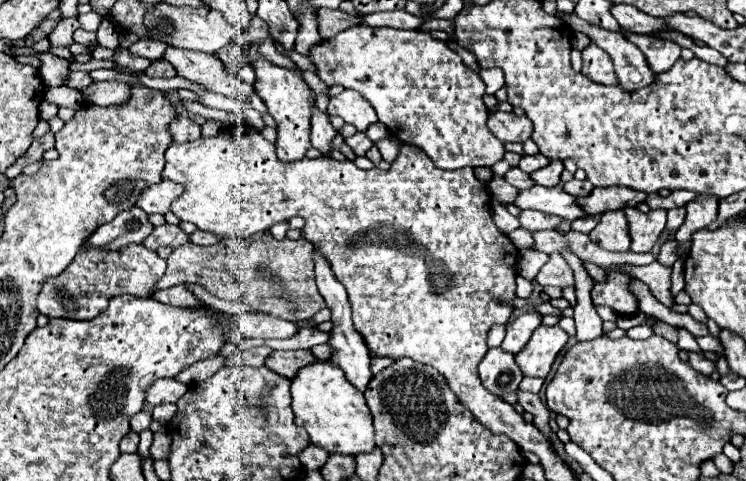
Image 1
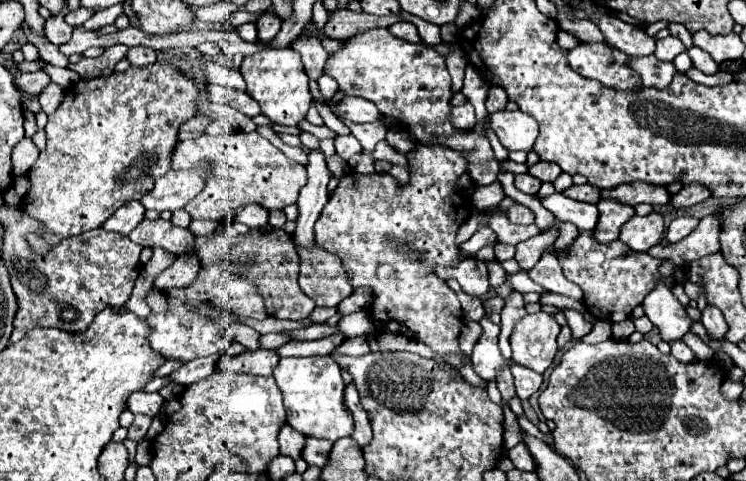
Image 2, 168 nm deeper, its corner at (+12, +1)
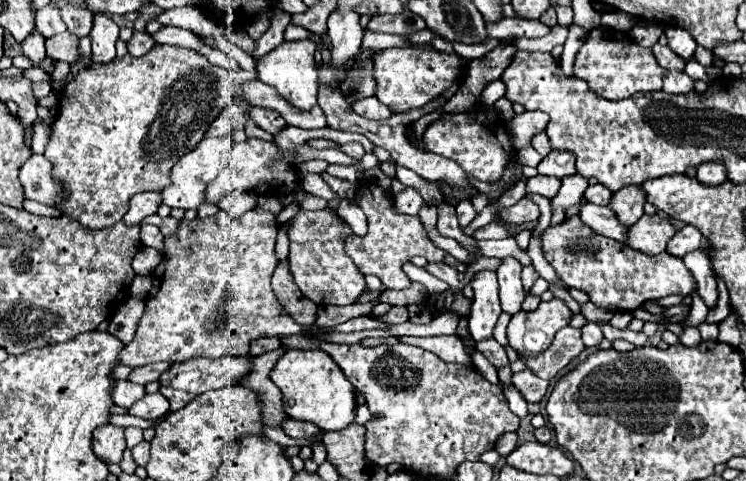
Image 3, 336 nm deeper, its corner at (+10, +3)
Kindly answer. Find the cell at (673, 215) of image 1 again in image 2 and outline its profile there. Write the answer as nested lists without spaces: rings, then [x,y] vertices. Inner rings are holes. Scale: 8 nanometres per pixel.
[[[690,183],[686,187],[682,187],[682,191],[678,195],[672,197],[672,205],[674,207],[692,207],[700,201],[706,201],[712,195],[712,191],[708,191],[708,187],[704,187],[702,183]]]

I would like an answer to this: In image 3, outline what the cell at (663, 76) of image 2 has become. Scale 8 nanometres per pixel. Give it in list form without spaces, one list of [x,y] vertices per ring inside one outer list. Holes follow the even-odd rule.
[[[666,69],[666,77],[664,77],[664,87],[666,93],[688,93],[694,89],[694,81],[682,71],[682,73],[674,73],[674,69]]]

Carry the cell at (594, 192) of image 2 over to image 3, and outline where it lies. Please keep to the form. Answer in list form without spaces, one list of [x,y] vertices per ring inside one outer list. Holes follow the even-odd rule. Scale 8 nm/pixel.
[[[596,183],[596,185],[588,185],[588,189],[584,191],[584,199],[590,201],[590,203],[596,203],[596,205],[608,205],[612,197],[612,191],[606,189],[604,185]]]

